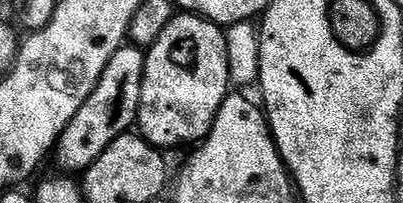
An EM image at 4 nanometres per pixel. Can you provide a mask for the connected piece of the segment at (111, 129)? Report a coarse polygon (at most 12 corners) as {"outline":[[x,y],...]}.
{"outline":[[123,42],[52,156],[81,173],[137,121],[143,49]]}

